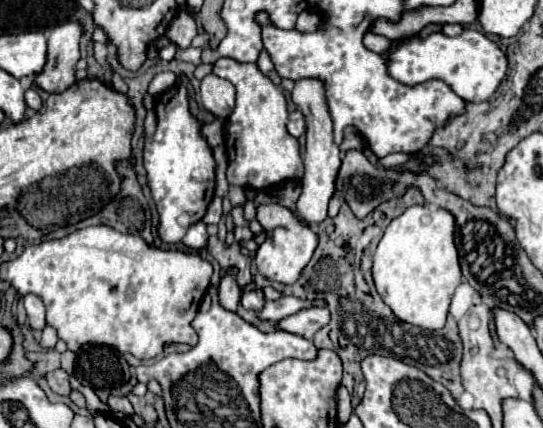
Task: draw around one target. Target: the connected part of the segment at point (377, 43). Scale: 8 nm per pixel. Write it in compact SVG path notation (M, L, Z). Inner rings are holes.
M370 31L364 35L364 45L366 45L370 51L380 53L380 55L384 55L384 53L390 49L390 41L388 41L386 37L376 35L376 33L370 33Z

